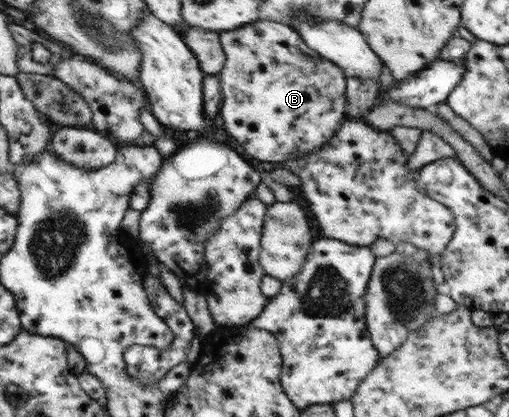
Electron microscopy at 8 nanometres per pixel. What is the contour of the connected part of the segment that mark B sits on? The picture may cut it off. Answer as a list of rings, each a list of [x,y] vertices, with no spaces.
[[[259,20],[219,35],[225,52],[225,63],[219,73],[224,98],[220,116],[224,120],[224,130],[242,144],[244,154],[252,156],[249,158],[252,162],[260,160],[276,166],[300,155],[312,155],[327,146],[347,118],[344,69],[312,50],[296,29],[274,20]]]

